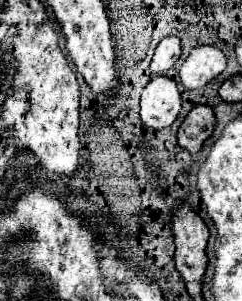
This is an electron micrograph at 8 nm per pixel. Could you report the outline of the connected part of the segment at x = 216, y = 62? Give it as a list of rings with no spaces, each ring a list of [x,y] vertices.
[[[202,45],[190,51],[188,59],[180,67],[180,81],[186,89],[200,89],[216,79],[226,69],[226,55],[210,45]]]

